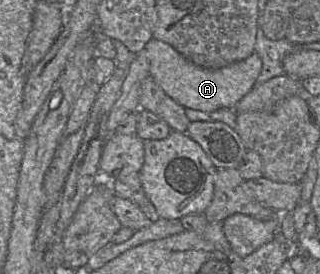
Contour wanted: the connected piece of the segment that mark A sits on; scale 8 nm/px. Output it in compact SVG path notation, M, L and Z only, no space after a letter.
M156 38L145 45L144 53L149 62L150 76L157 85L183 107L200 111L234 109L240 99L253 88L262 70L261 58L255 51L248 58L220 69L197 66L171 45Z

